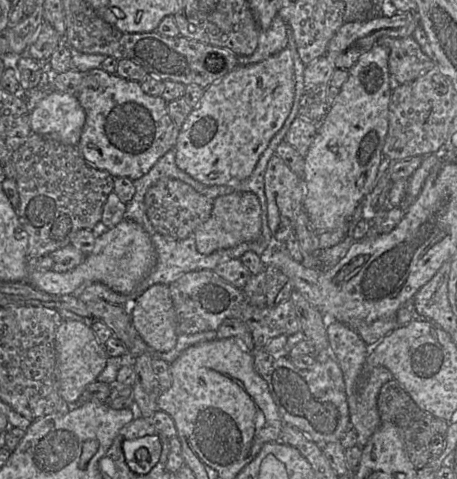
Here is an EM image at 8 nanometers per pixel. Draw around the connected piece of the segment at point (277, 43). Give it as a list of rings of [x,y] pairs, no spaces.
[[[275,16],[267,30],[259,31],[256,50],[249,56],[237,56],[238,65],[258,63],[287,47],[287,24],[280,16]]]

